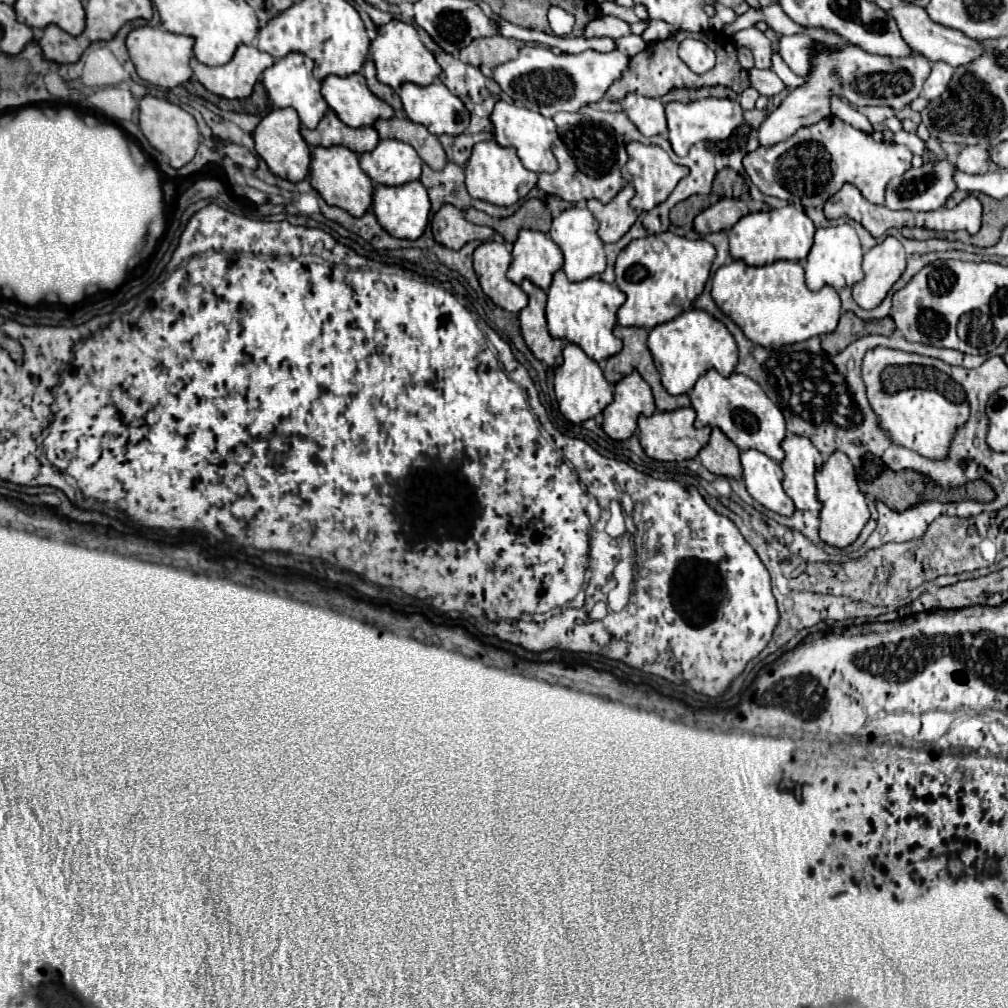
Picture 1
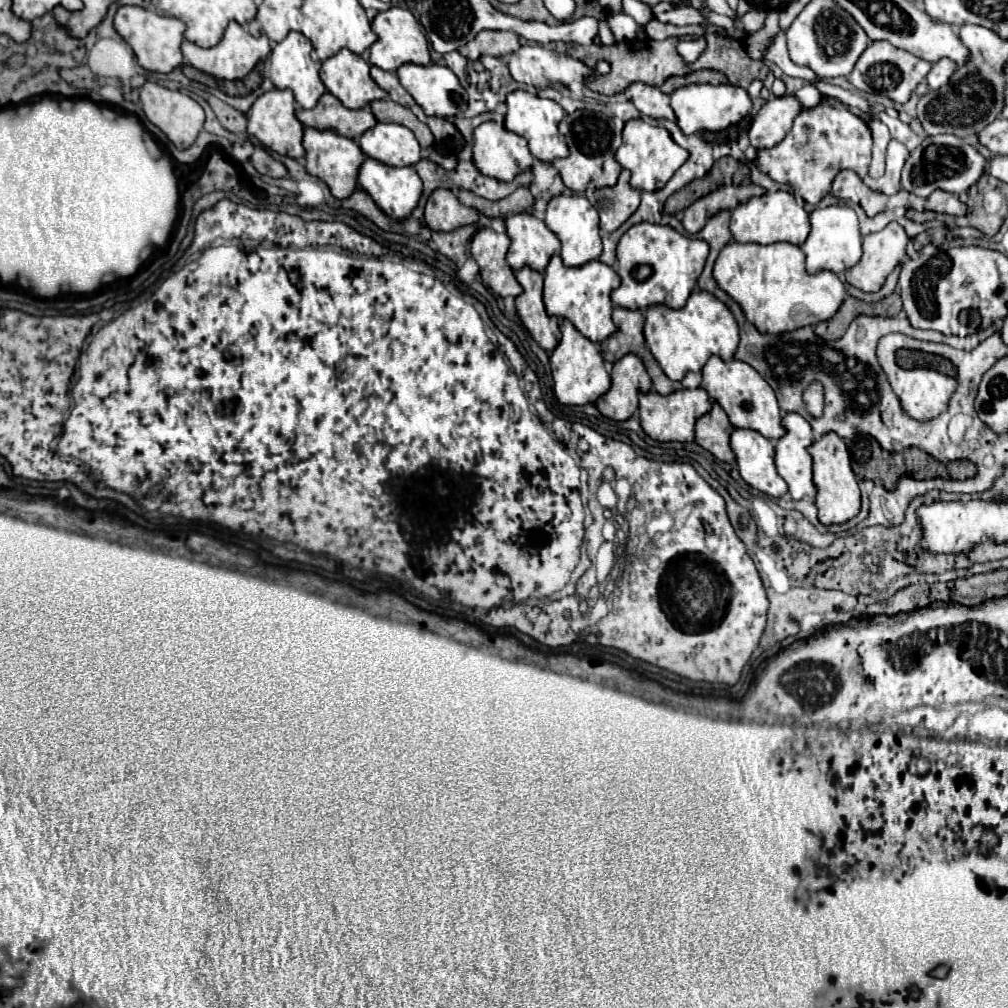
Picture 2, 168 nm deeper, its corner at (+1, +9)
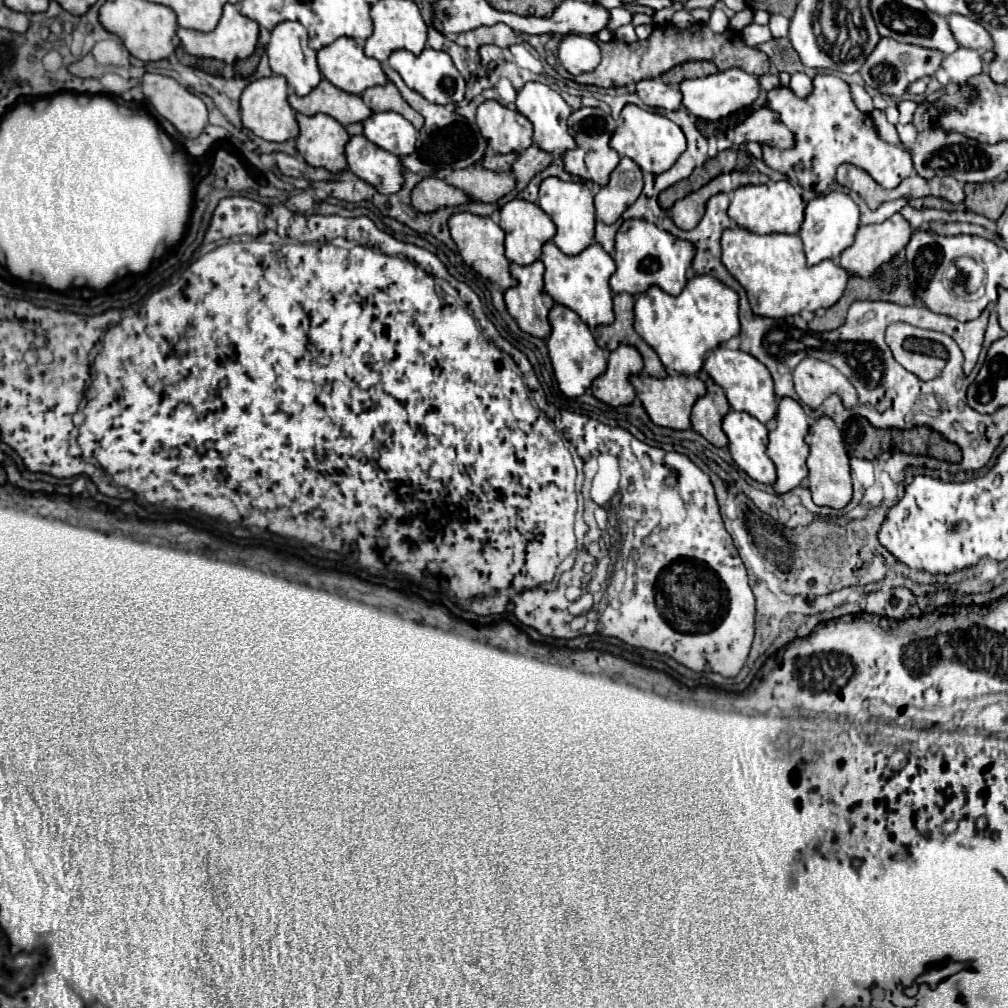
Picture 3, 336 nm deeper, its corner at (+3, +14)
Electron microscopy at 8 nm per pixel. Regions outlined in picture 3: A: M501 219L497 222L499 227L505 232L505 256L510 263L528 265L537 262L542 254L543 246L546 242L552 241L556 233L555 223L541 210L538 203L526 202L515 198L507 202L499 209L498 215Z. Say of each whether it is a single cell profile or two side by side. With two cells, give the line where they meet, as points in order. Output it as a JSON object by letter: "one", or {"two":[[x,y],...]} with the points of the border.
{"A":"one"}

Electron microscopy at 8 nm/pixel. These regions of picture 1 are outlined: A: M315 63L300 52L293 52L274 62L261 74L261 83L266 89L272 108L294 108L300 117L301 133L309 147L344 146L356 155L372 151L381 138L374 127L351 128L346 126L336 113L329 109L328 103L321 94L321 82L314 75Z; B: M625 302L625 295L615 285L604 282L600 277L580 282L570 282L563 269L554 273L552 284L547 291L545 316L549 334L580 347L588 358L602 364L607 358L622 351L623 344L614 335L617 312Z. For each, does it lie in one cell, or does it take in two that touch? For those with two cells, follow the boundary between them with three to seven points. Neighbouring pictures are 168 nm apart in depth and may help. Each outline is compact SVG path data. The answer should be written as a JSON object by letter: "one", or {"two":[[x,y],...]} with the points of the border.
{"A":{"two":[[329,109],[314,127],[308,128],[305,125],[301,125]]},"B":"one"}

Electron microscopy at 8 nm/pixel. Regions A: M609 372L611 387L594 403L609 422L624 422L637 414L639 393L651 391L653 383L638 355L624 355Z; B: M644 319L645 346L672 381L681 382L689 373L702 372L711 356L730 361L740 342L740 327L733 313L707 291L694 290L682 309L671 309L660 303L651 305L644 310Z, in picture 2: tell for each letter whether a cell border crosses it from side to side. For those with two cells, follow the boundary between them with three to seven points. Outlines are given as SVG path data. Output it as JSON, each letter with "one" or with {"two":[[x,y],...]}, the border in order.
{"A":"one","B":"one"}

